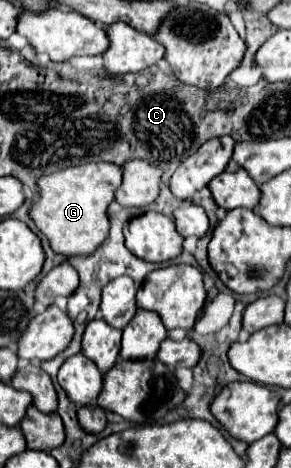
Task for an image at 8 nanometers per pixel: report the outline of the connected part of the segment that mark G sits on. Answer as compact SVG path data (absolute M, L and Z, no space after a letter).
M88 162L84 166L70 166L38 178L40 198L28 210L36 228L48 238L54 252L64 256L92 254L100 242L108 238L106 208L114 200L116 188L122 184L120 166L108 162Z

